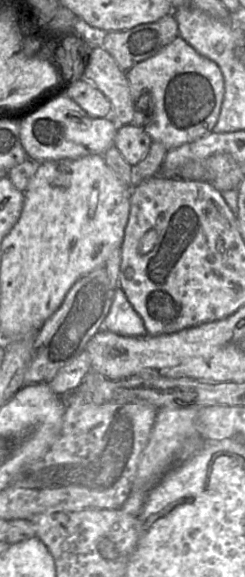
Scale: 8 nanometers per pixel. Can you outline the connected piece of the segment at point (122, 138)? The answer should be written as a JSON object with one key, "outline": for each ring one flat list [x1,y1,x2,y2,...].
{"outline":[[132,124,120,126,114,138,114,146,131,166,147,155,151,143,152,139,144,128]]}

